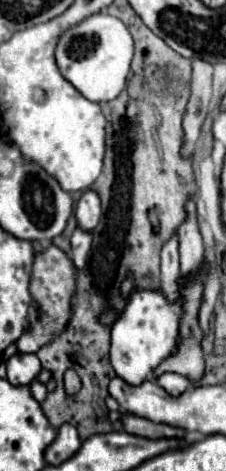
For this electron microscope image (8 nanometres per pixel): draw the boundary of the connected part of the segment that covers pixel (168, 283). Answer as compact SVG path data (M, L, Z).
M172 234L164 246L162 246L162 270L160 270L160 282L164 294L168 298L176 298L176 278L180 276L180 264L178 264L178 236Z

